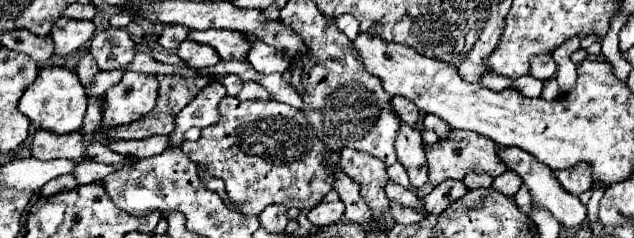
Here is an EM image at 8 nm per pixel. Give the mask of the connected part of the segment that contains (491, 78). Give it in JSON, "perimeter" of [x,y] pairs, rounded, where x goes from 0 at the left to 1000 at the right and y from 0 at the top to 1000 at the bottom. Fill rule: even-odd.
{"perimeter":[[[773,303],[773,311],[767,311],[763,328],[760,328],[760,353],[767,361],[767,370],[773,370],[773,378],[798,378],[798,370],[808,370],[808,336],[804,328],[795,328],[795,319],[785,319],[785,311],[779,311],[779,303]]]}

